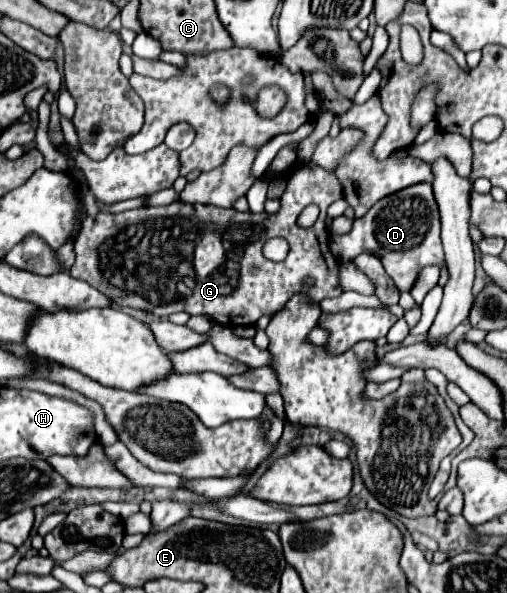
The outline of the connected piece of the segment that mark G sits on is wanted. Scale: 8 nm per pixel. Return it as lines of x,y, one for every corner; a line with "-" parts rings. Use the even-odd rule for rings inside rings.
308,164
290,176
288,188
282,194
282,210
278,214
252,214
238,212
234,208
216,208
210,204
188,204
176,200
168,206
146,206
120,214
100,212
96,218
88,216
78,238
74,240
76,262
70,268
70,276
84,280
118,306
130,306
136,310
150,312
160,318
168,318
176,312
208,314
220,326
254,326
262,316
274,316
280,312
294,294
306,294
312,304
320,304
322,298
340,296
340,260
330,252
330,232
326,230
326,208
344,196
342,184
332,172
320,166
-
316,204
320,216
314,226
300,228
296,224
298,214
308,206
-
280,236
288,240
290,252
284,262
272,262
264,258
262,248
266,240
-
302,278
316,278
314,288
302,288

